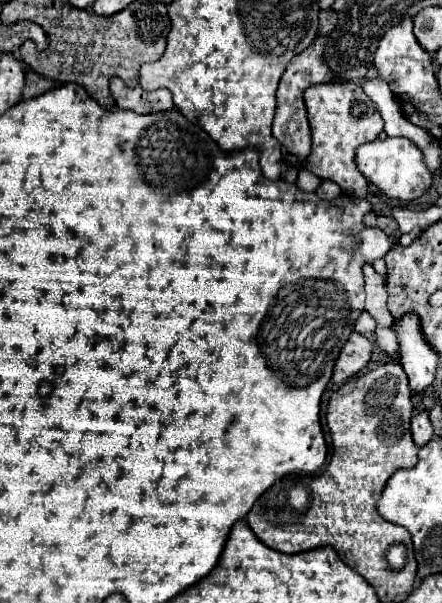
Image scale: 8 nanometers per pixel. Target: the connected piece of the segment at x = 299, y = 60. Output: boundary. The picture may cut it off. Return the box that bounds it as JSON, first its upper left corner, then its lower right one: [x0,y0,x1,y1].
[273,37,333,159]

